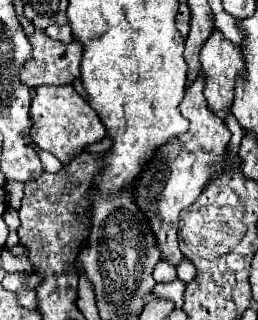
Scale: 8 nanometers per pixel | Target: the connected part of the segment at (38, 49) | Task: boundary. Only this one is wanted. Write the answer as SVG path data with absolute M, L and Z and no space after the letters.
M41 29L29 35L29 41L33 43L33 61L21 73L25 85L31 89L39 85L69 85L79 77L81 45L53 41Z

